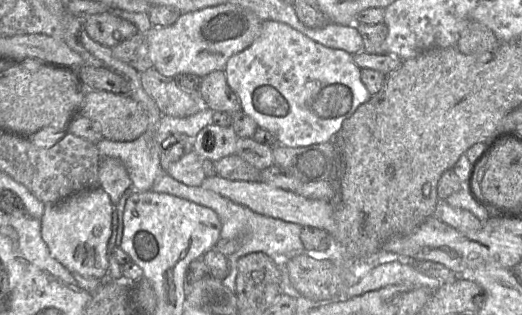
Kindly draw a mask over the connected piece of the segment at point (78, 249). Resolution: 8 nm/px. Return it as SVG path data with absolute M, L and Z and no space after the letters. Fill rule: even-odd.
M103 188L71 195L56 205L45 205L41 235L53 258L70 272L100 278L108 273L107 245L112 235L113 203Z

